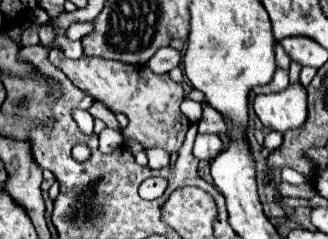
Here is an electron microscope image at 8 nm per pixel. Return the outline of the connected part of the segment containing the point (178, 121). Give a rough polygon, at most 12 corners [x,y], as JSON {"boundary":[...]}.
{"boundary":[[100,57],[48,59],[124,113],[126,139],[180,149],[190,121],[168,73]]}

